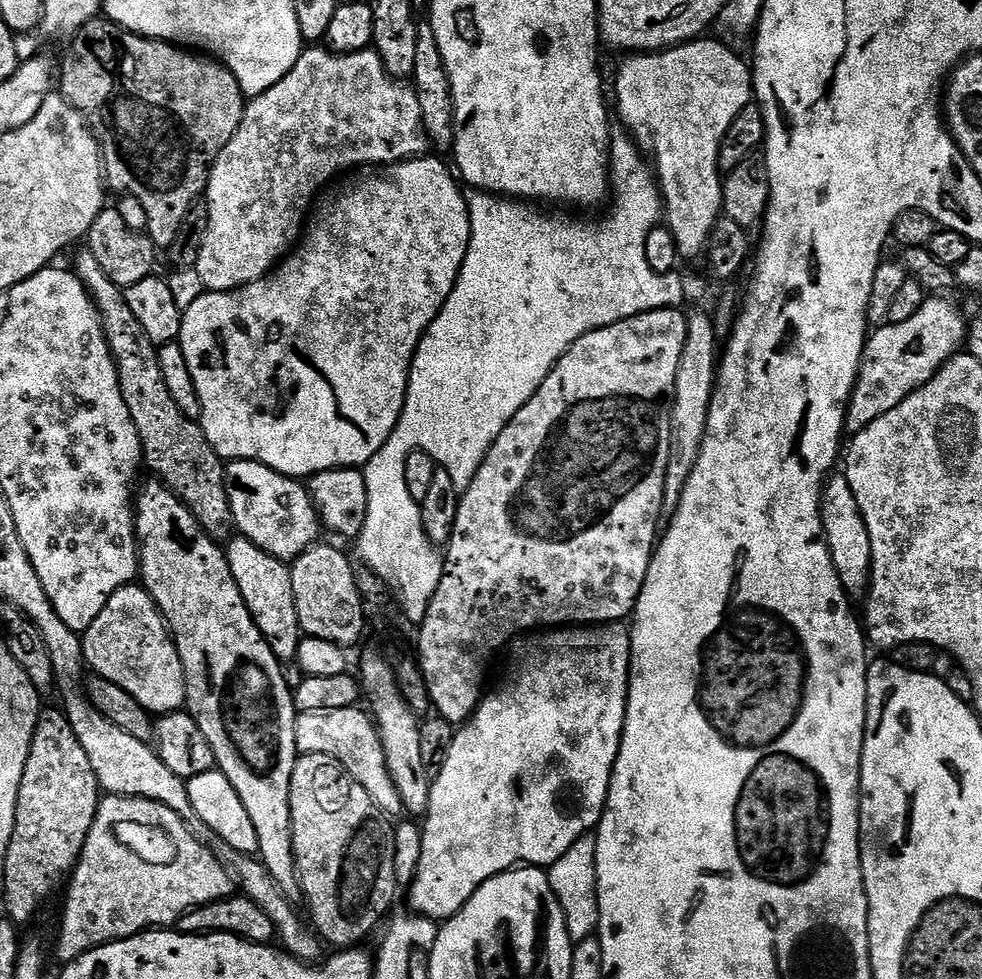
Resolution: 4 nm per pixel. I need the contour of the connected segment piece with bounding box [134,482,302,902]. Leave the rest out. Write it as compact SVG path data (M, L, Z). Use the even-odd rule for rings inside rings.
M151 482L139 489L134 500L134 511L136 514L136 543L140 550L140 571L139 579L143 588L148 591L150 598L156 603L156 609L164 617L164 623L168 626L168 631L172 634L172 641L176 644L176 649L180 655L180 661L184 667L184 699L186 701L186 711L188 715L198 722L198 730L206 734L206 742L210 742L210 750L214 750L216 755L216 768L238 790L238 798L242 798L242 806L246 806L246 814L250 814L250 822L254 822L254 831L258 834L258 859L264 863L266 870L274 874L274 882L282 886L282 894L286 894L288 899L296 902L301 899L300 879L296 873L296 859L294 858L294 838L292 837L292 819L290 818L290 778L294 774L294 766L298 759L296 750L296 739L294 738L294 726L296 725L296 701L293 689L288 688L288 680L284 677L282 662L274 654L274 650L268 645L268 640L262 638L262 630L254 622L242 594L238 590L238 582L234 582L234 574L230 574L228 557L225 549L217 541L202 530L202 526L190 514L190 510L184 505L183 500L179 500L166 485L159 482Z

